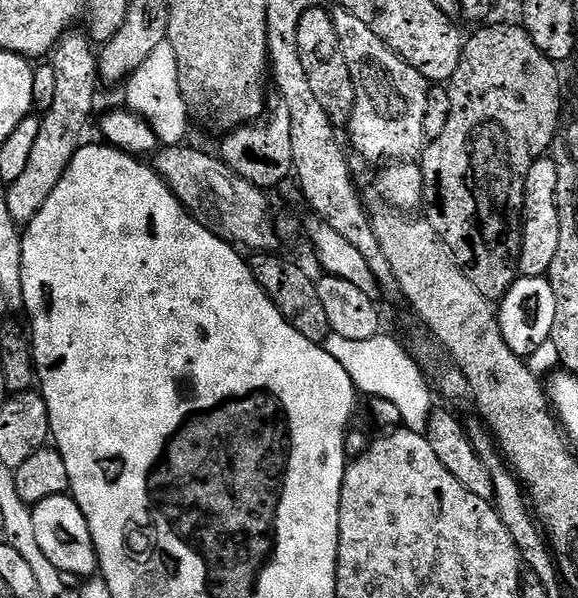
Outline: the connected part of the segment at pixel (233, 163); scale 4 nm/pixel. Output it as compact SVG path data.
M279 96L268 99L267 117L264 120L258 120L248 126L239 126L236 130L224 135L220 142L219 157L236 174L243 176L243 180L255 184L260 190L269 192L272 191L272 186L277 188L282 183L290 181L293 174L291 116L287 112L287 104L283 104Z

